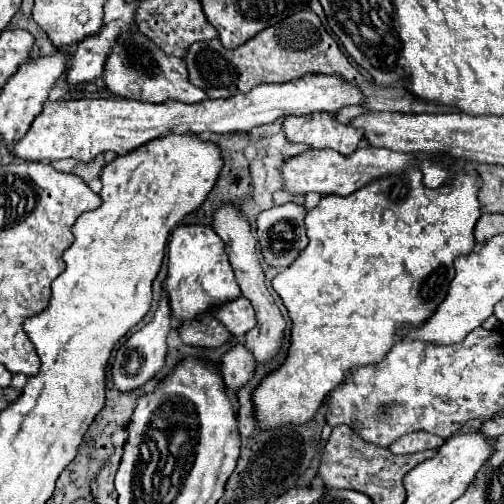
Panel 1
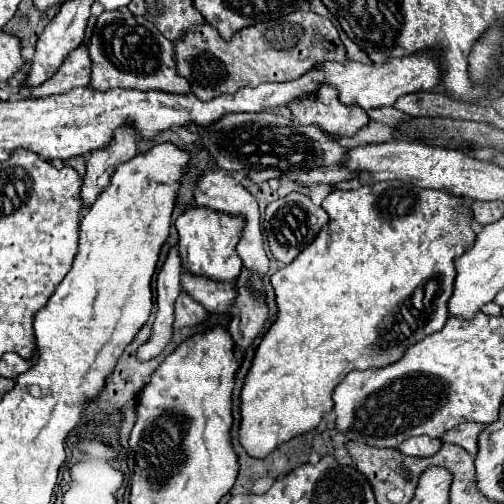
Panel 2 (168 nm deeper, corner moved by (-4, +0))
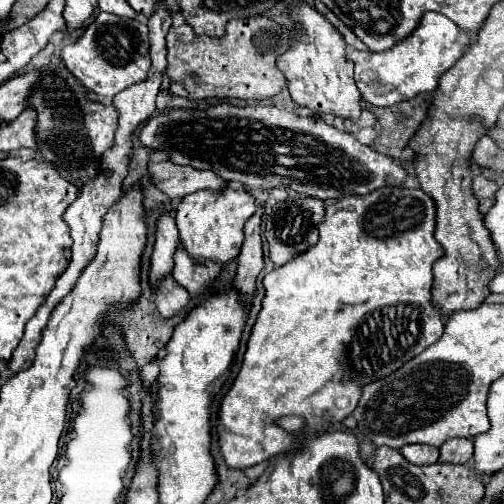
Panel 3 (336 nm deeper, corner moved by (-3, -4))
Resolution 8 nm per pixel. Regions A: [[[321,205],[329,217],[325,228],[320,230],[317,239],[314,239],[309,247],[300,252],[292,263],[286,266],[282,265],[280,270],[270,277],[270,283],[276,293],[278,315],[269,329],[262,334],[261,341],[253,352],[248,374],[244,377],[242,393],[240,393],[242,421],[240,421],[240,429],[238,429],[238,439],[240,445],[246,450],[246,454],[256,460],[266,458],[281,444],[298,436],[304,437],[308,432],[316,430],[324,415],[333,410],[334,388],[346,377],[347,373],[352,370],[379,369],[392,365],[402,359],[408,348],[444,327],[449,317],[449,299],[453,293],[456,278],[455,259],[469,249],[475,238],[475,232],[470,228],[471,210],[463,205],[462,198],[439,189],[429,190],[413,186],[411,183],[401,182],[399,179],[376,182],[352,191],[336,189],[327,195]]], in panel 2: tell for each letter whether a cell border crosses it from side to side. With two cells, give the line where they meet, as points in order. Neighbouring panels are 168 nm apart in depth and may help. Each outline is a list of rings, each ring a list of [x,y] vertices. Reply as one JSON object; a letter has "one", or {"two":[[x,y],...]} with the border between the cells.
{"A":"one"}

